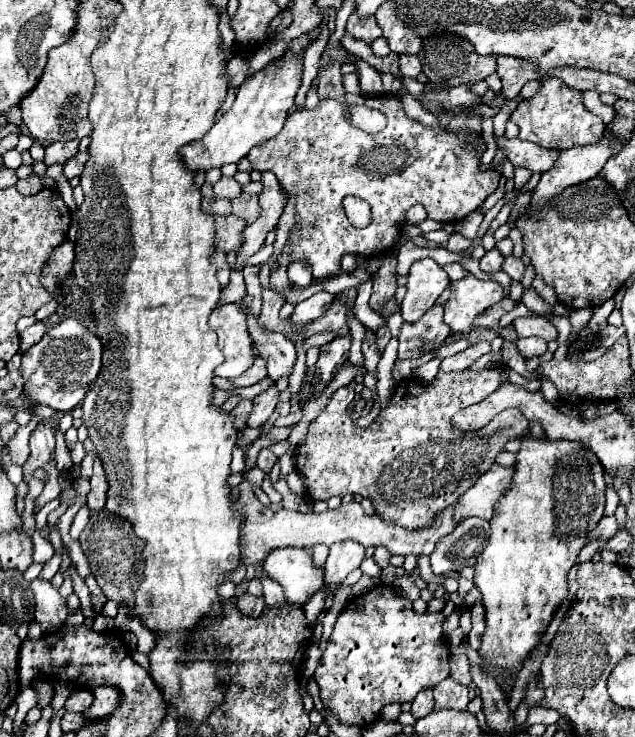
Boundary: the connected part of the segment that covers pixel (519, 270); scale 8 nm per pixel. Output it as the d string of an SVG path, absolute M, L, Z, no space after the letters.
M507 256L505 262L503 262L503 272L507 272L513 282L521 282L521 280L523 280L525 266L523 266L523 262L517 260L515 256Z

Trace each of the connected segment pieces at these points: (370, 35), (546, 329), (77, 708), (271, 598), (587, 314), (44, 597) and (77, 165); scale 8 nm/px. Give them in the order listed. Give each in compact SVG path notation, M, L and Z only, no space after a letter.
M355 12L347 20L347 32L367 44L371 44L375 38L381 36L381 28L377 26L375 18L359 18L359 14Z
M539 316L517 318L517 320L513 320L513 324L515 324L515 330L517 330L517 336L519 338L539 336L545 342L557 340L557 328L549 320L545 320L545 318L539 318Z
M79 688L79 690L73 690L65 706L69 712L85 712L91 704L93 704L93 692Z
M267 574L261 576L261 584L263 584L263 600L267 606L283 606L285 604L285 596L283 596L283 590L281 586L271 580Z
M581 308L581 309L571 309L569 313L569 320L572 325L572 331L570 334L570 341L575 341L580 331L585 327L588 321L592 317L592 309L591 308Z
M36 578L30 583L35 594L35 620L41 624L43 634L51 634L65 624L67 606L59 594L59 589L51 581Z
M79 152L77 156L73 156L73 158L67 162L67 166L63 166L65 178L71 180L71 178L81 176L81 174L83 174L83 168L85 168L85 162L87 162L87 152L85 152L85 154Z

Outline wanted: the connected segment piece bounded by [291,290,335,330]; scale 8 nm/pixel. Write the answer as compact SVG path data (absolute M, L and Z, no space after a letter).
M325 290L315 292L311 298L295 304L291 322L295 324L297 330L301 330L305 324L313 322L315 318L321 318L333 300L335 300L335 296L329 294L329 292L325 292Z

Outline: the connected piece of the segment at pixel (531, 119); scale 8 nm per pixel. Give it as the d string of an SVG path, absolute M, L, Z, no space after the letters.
M543 76L539 84L539 92L529 100L521 100L515 112L511 114L511 120L519 126L521 140L531 140L543 148L555 150L567 150L571 146L585 146L601 140L605 124L599 116L591 114L583 106L583 94L579 90L571 90L569 86L559 82L559 78L551 76Z

